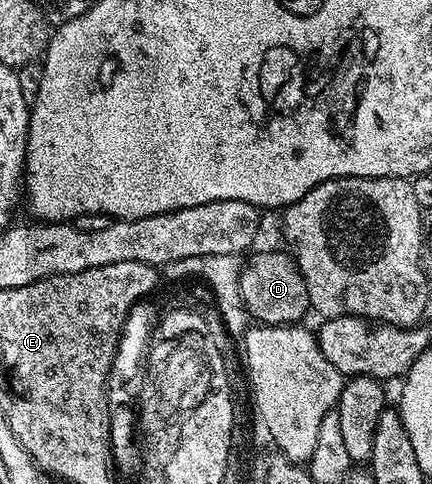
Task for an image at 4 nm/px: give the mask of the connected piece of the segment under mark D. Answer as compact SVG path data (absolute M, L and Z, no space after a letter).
M265 250L262 254L257 254L249 263L242 265L239 270L240 278L238 288L240 290L239 299L250 319L267 326L292 326L302 321L301 317L305 313L310 313L309 293L307 284L299 272L297 262L292 254L281 250Z

